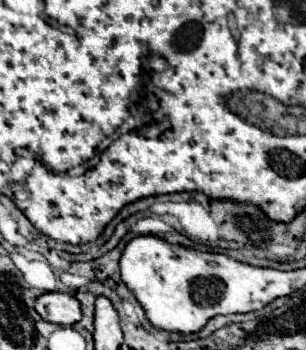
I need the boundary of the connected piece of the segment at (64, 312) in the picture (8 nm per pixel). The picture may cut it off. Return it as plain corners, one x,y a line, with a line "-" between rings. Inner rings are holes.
45,292
37,298
35,310
51,324
73,326
81,320
81,304
67,292

